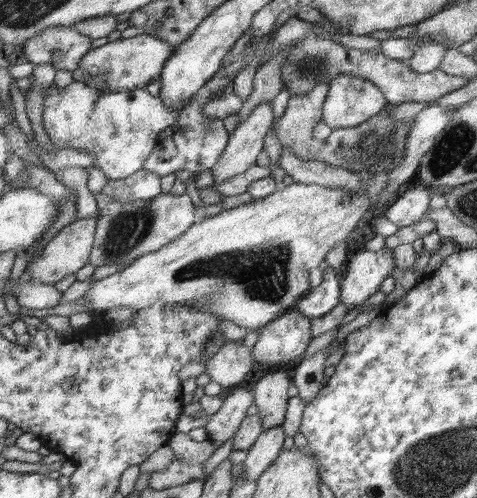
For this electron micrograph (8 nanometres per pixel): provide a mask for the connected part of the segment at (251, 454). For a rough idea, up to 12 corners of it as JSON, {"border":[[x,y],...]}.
{"border":[[283,426],[262,431],[234,481],[258,477],[276,461]]}

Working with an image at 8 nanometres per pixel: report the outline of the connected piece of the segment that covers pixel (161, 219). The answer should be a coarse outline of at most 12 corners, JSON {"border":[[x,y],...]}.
{"border":[[169,192],[121,204],[95,195],[91,264],[122,265],[159,251],[198,216]]}

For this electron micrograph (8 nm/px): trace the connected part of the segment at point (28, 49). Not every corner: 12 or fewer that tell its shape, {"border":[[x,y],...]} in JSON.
{"border":[[72,26],[42,30],[24,42],[34,65],[76,70],[92,39]]}

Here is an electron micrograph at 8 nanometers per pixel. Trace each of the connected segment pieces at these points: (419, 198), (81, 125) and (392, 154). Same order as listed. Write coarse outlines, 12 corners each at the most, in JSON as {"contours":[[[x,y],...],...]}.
{"contours":[[[414,188],[398,196],[384,217],[398,228],[422,221],[430,190]],[[51,84],[54,146],[93,152],[108,180],[144,169],[183,107],[146,87]],[[329,84],[289,98],[283,148],[354,174],[397,166],[410,126],[378,115],[315,138]]]}

